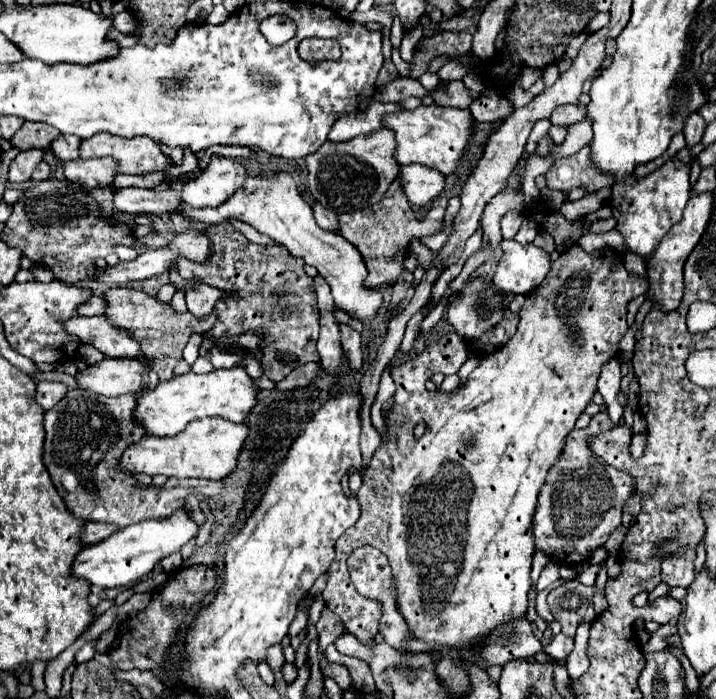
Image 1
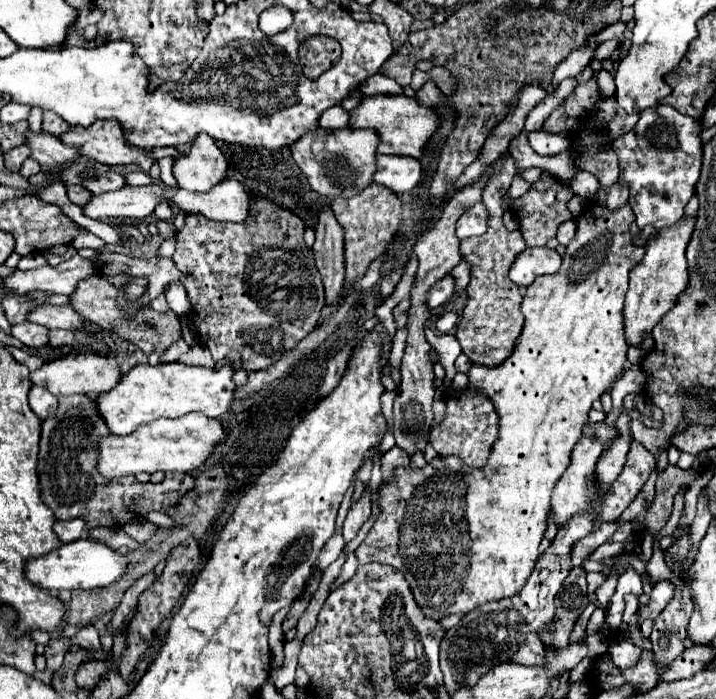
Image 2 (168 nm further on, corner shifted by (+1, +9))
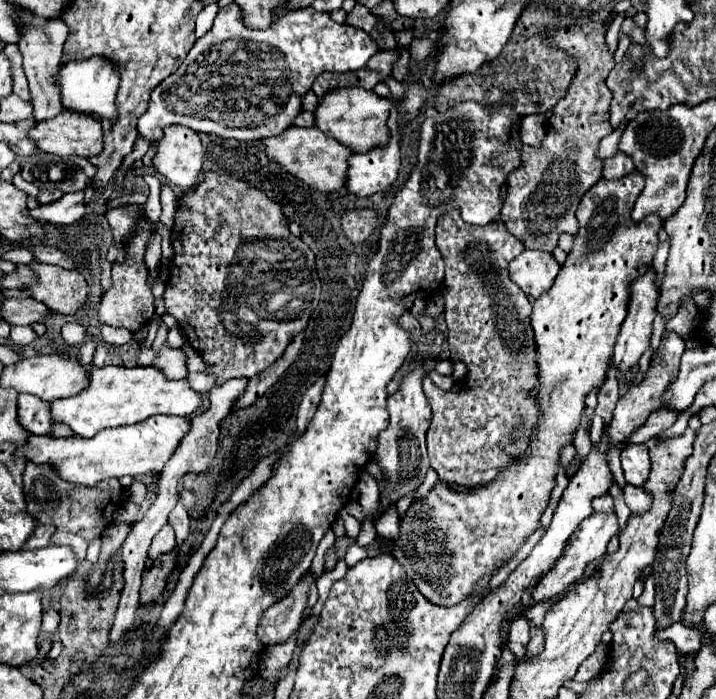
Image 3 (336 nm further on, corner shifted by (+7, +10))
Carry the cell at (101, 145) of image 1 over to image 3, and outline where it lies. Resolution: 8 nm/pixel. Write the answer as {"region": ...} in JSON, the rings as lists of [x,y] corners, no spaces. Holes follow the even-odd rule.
{"region":[[[60,112],[56,118],[36,122],[28,132],[40,152],[56,156],[92,156],[102,150],[100,122],[88,114]]]}

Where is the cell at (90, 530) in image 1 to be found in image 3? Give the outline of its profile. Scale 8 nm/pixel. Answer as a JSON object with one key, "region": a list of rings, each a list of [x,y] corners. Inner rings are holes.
{"region":[[[38,524],[34,528],[34,532],[30,534],[28,542],[24,544],[26,550],[34,550],[34,548],[44,548],[50,544],[50,538],[54,534],[54,526],[44,526],[44,524]]]}

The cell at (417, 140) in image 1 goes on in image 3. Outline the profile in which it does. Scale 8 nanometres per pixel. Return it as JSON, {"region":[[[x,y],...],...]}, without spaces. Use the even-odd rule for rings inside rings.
{"region":[[[336,88],[326,92],[318,100],[318,108],[314,110],[314,126],[352,152],[364,152],[372,150],[372,146],[380,146],[380,142],[384,142],[384,138],[388,136],[388,130],[384,130],[384,122],[388,120],[390,108],[392,100],[380,98],[372,90]]]}

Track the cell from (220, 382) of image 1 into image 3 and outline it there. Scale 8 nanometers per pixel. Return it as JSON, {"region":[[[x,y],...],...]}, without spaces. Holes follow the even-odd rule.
{"region":[[[92,366],[88,370],[88,386],[70,398],[58,398],[50,402],[52,424],[66,424],[74,434],[92,438],[96,432],[112,426],[126,426],[142,422],[154,414],[166,416],[190,416],[200,408],[200,396],[190,388],[188,380],[168,380],[160,370],[152,366]]]}

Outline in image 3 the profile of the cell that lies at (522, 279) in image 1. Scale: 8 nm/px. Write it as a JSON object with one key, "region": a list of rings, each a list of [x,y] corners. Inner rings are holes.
{"region":[[[524,250],[510,262],[512,280],[522,288],[526,296],[536,300],[550,290],[560,266],[552,254],[540,250]]]}

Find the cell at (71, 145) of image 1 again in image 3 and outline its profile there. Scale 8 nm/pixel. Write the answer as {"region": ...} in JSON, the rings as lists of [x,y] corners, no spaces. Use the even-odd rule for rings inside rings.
{"region":[[[20,10],[16,16],[22,30],[20,30],[20,52],[24,58],[24,74],[30,82],[30,94],[32,94],[32,106],[34,106],[34,118],[36,120],[46,120],[54,118],[56,114],[62,112],[62,102],[60,102],[60,86],[56,84],[56,74],[60,70],[60,60],[62,60],[62,46],[68,36],[68,26],[56,18],[56,20],[44,20],[38,18],[32,12]]]}

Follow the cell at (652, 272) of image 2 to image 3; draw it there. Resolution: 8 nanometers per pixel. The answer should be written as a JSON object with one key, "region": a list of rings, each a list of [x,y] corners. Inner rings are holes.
{"region":[[[650,268],[644,278],[632,282],[632,302],[628,308],[628,318],[622,324],[614,346],[614,364],[622,374],[626,374],[634,364],[638,364],[640,356],[650,346],[656,302],[658,292],[654,282],[654,270]]]}

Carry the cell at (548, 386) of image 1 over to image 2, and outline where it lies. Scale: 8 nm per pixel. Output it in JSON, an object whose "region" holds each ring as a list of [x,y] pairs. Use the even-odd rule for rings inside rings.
{"region":[[[590,203],[584,213],[578,219],[578,231],[574,235],[574,239],[570,241],[570,245],[566,247],[566,253],[562,257],[562,267],[552,273],[552,275],[542,275],[538,277],[532,285],[526,287],[526,293],[522,297],[522,305],[520,311],[524,315],[524,327],[522,333],[518,337],[518,343],[514,345],[512,355],[496,365],[496,367],[486,367],[486,365],[478,365],[474,363],[472,369],[468,371],[468,387],[484,393],[492,403],[494,409],[498,413],[500,419],[500,427],[498,427],[498,441],[492,447],[492,453],[488,457],[488,463],[482,469],[472,469],[468,465],[438,465],[436,461],[426,463],[424,469],[412,469],[412,467],[396,467],[394,475],[384,481],[380,485],[380,495],[378,495],[378,517],[370,529],[370,533],[366,535],[366,539],[360,543],[360,547],[354,551],[354,555],[358,557],[358,561],[378,561],[378,563],[388,563],[392,567],[396,567],[398,571],[404,573],[404,577],[410,583],[414,601],[418,603],[418,607],[422,609],[422,613],[428,619],[444,619],[448,615],[466,615],[478,607],[482,607],[484,603],[490,601],[500,601],[506,597],[512,597],[516,593],[522,591],[522,587],[526,585],[526,579],[530,577],[536,559],[538,559],[538,545],[544,537],[546,531],[546,513],[550,509],[550,493],[554,483],[558,481],[558,477],[562,475],[562,471],[566,471],[568,463],[570,463],[570,451],[574,447],[574,443],[580,439],[582,427],[588,421],[588,411],[592,409],[592,403],[612,387],[612,383],[622,375],[624,371],[624,361],[626,361],[626,337],[624,337],[624,295],[628,291],[628,273],[638,265],[638,261],[644,255],[644,247],[636,247],[630,241],[630,223],[634,221],[634,213],[630,209],[630,205],[626,203],[624,207],[620,207],[618,211],[610,213],[606,209],[602,209],[596,203]]]}

